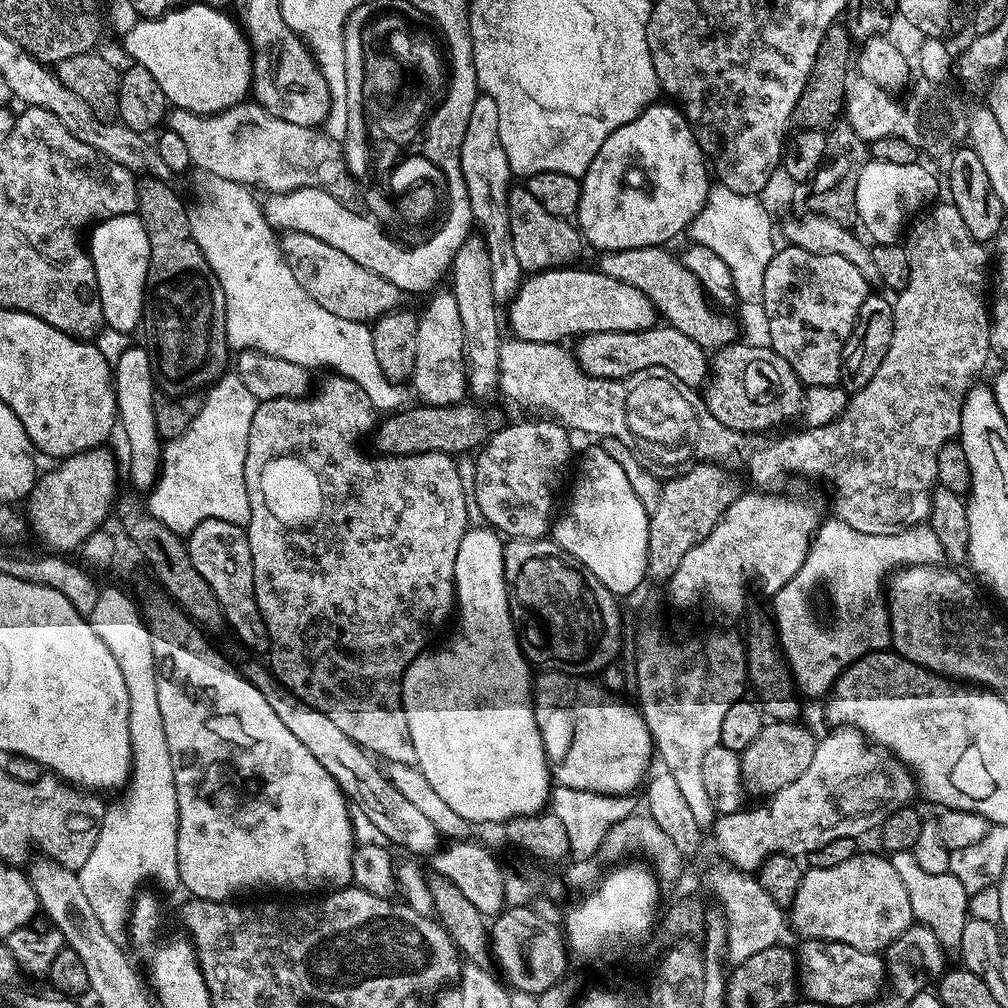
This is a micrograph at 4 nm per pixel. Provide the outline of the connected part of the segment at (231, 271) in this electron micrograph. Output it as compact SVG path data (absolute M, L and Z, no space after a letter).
M211 170L201 171L198 176L200 177L193 182L192 189L186 192L186 196L193 205L204 203L197 212L195 209L191 213L192 225L205 265L212 269L222 286L225 341L239 350L276 350L278 354L309 360L322 365L333 374L349 376L368 388L379 389L379 384L385 383L386 377L378 366L378 358L374 358L371 327L363 320L338 314L338 310L326 306L326 302L322 302L316 291L302 279L294 267L292 253L285 239L284 242L281 239L281 231L276 230L266 218L264 201L257 186Z

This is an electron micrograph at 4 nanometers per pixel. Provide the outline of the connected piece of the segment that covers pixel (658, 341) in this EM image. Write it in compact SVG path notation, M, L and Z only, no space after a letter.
M581 328L572 340L575 363L592 376L625 376L647 364L668 364L678 374L696 378L702 345L687 328Z

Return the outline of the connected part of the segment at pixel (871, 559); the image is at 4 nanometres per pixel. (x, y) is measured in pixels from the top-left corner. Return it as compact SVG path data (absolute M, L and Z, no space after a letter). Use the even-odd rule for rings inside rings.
M836 518L830 519L829 524L821 523L819 529L812 538L812 544L808 547L806 558L803 559L802 566L799 567L798 572L794 578L790 579L790 582L786 586L782 587L778 593L774 594L770 600L771 614L775 618L776 628L778 634L781 637L781 643L783 645L784 657L788 664L791 666L793 680L795 680L797 689L808 698L811 696L823 697L831 691L832 685L835 684L837 677L839 677L845 669L848 668L850 662L854 662L854 659L862 657L863 654L872 653L874 650L884 649L891 647L892 644L892 613L894 611L893 605L889 603L890 592L884 589L884 576L888 576L891 572L896 572L899 568L904 568L903 570L911 570L915 567L935 567L941 565L945 560L947 547L940 536L937 535L934 528L926 524L921 524L919 526L914 526L912 528L900 530L897 533L892 534L882 534L880 532L867 532L861 531L859 528L850 526ZM825 585L826 590L830 596L832 602L832 610L834 612L832 616L832 622L830 628L821 628L819 620L814 616L813 612L810 611L810 600L812 598L812 591L816 588Z

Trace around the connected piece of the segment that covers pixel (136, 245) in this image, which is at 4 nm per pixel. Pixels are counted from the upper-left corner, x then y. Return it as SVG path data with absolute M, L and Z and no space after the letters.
M138 206L123 208L106 218L94 229L96 267L100 270L100 289L104 319L113 328L134 333L144 323L148 309L148 271L150 270L150 226Z

